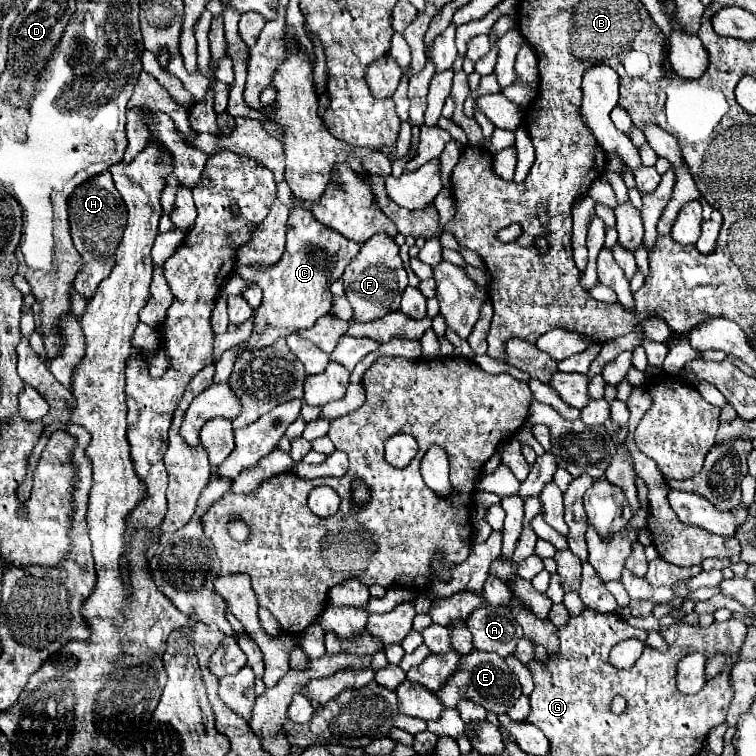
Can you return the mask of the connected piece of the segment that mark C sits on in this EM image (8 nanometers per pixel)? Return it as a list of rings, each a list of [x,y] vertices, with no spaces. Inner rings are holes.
[[[284,180],[277,187],[277,198],[290,209],[288,217],[288,233],[286,233],[286,249],[282,259],[263,269],[260,265],[236,265],[236,273],[246,281],[252,281],[262,289],[264,299],[256,311],[254,331],[260,333],[260,341],[256,347],[272,345],[278,337],[286,337],[296,333],[298,329],[312,327],[322,315],[326,315],[332,307],[330,283],[342,277],[346,265],[356,257],[360,243],[344,239],[342,233],[332,231],[314,219],[310,211],[295,207],[292,203],[292,191]]]

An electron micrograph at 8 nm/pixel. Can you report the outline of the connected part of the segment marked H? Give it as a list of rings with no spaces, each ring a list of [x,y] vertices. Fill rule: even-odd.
[[[106,169],[104,173],[92,177],[90,181],[82,183],[68,201],[68,215],[70,215],[70,233],[76,251],[82,257],[82,269],[74,279],[74,287],[78,293],[82,293],[86,299],[92,297],[98,283],[108,277],[112,271],[112,253],[116,253],[116,245],[124,233],[124,221],[126,221],[126,209],[124,201],[114,187],[112,175]]]

